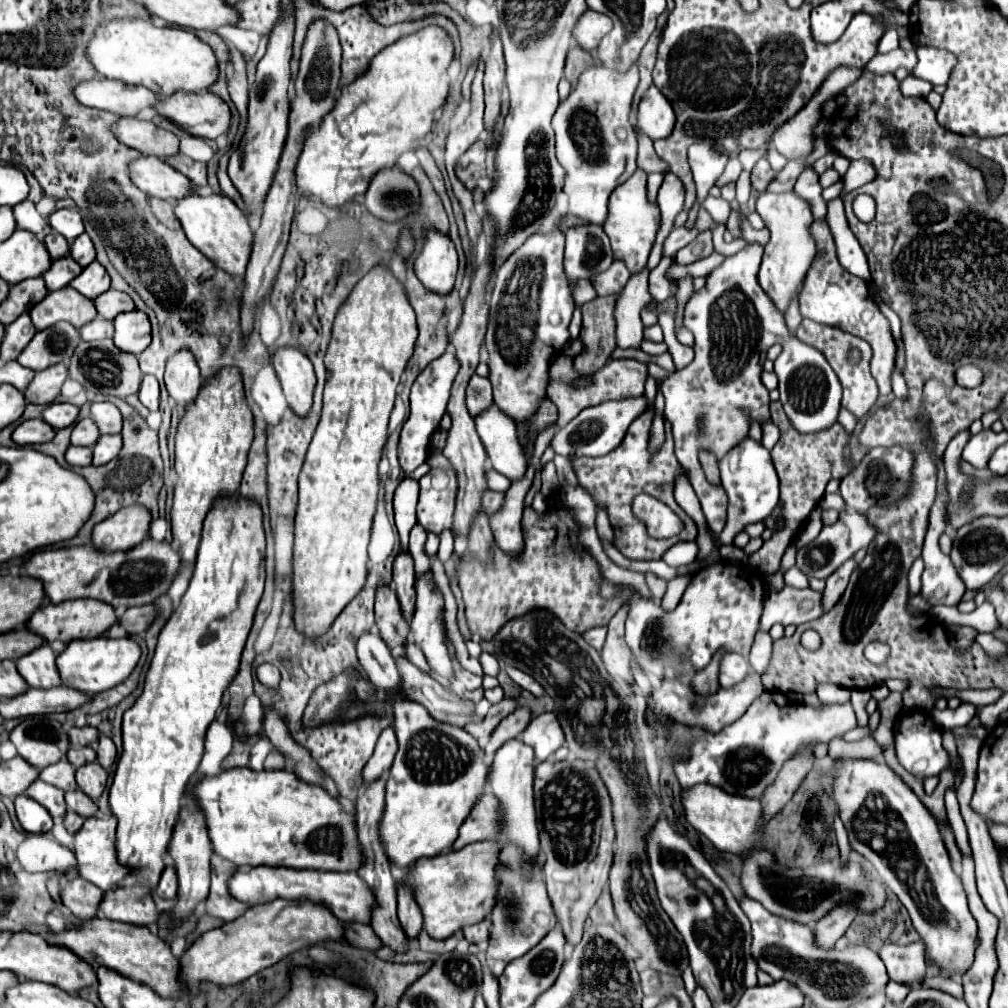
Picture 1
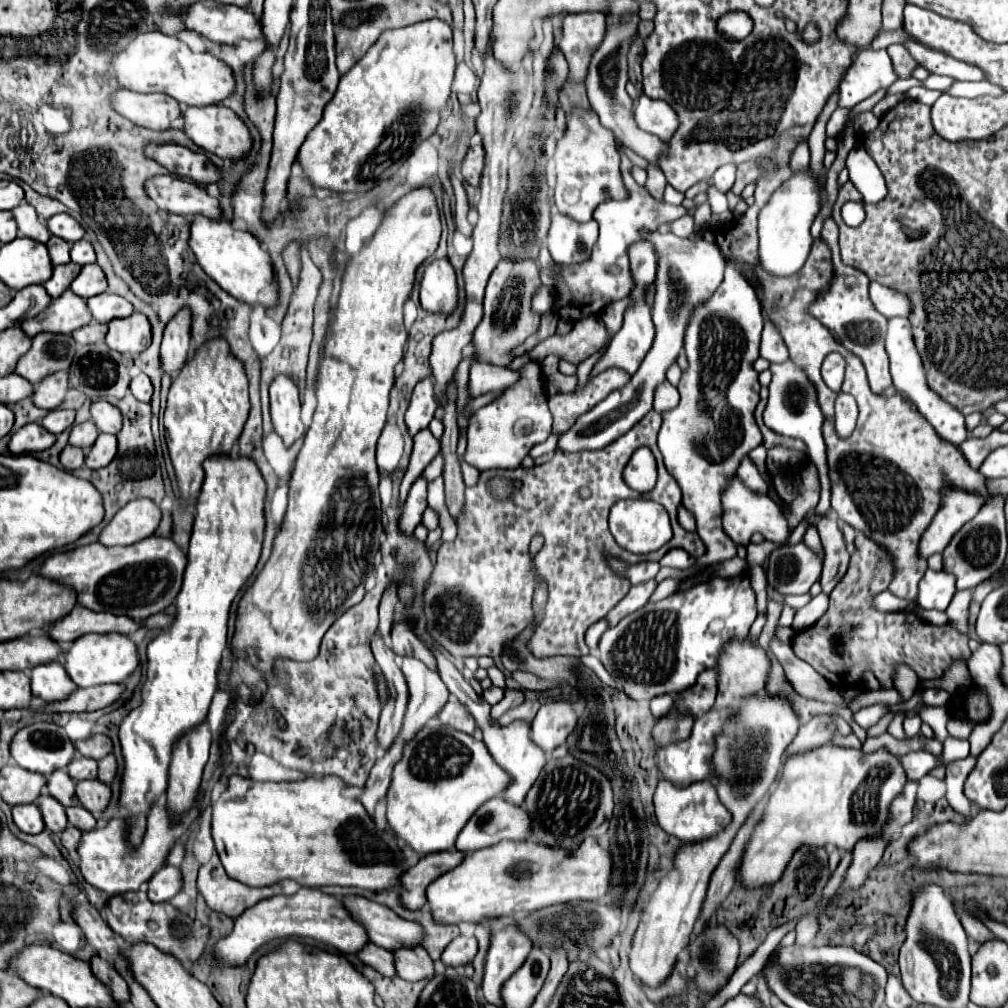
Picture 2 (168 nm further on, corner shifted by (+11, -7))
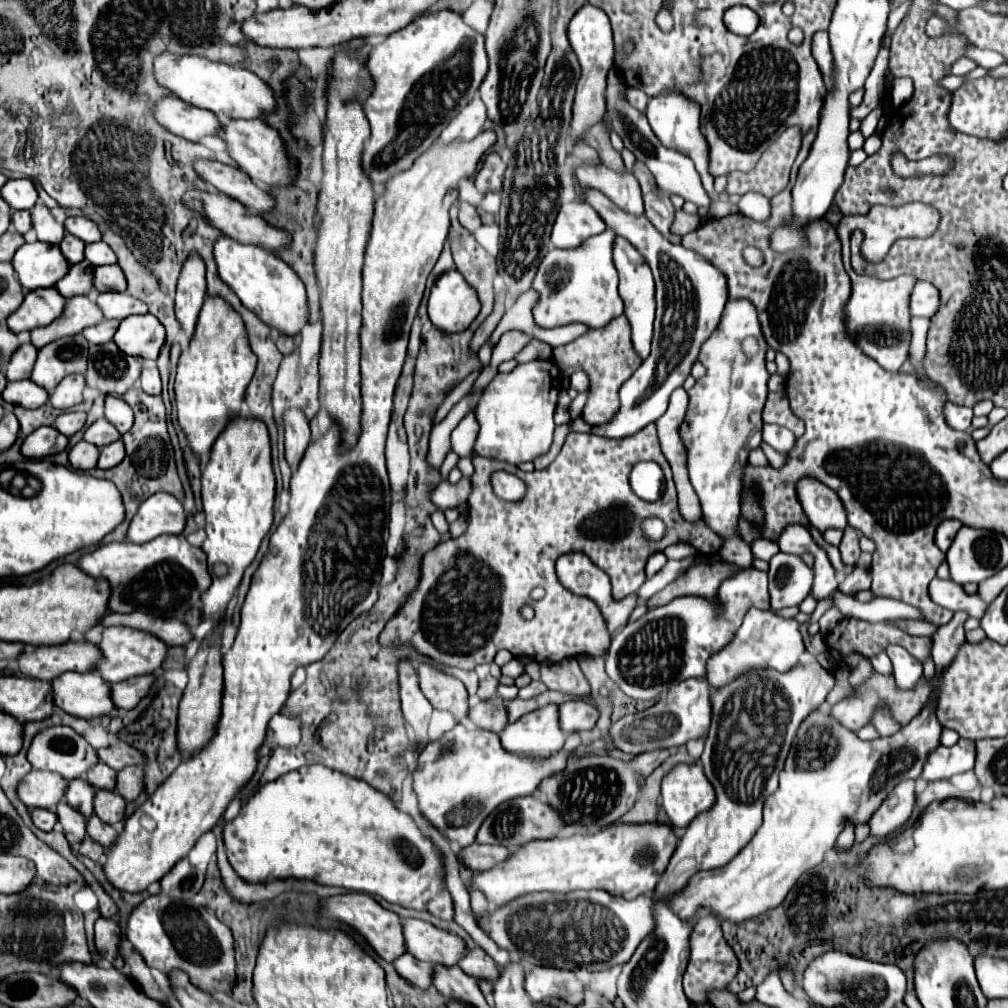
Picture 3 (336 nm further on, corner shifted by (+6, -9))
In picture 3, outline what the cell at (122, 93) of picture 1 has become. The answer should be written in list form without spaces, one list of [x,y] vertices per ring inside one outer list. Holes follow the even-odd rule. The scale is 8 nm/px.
[[[173,95],[157,101],[153,113],[163,127],[189,141],[199,141],[207,135],[221,135],[221,121],[215,113],[199,109]]]

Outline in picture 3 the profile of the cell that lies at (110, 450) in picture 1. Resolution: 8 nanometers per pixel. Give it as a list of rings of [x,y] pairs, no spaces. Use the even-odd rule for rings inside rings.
[[[119,439],[119,441],[115,441],[115,443],[111,443],[111,445],[105,445],[105,447],[101,449],[101,457],[99,457],[97,467],[99,467],[99,469],[111,469],[111,467],[119,465],[121,459],[125,459],[125,445],[123,445],[123,441]]]

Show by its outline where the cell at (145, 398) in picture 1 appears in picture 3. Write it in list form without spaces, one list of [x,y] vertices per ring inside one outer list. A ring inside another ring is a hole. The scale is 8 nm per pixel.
[[[157,365],[143,367],[143,373],[141,373],[141,387],[143,387],[143,391],[149,393],[149,395],[161,395],[161,377],[159,377]]]

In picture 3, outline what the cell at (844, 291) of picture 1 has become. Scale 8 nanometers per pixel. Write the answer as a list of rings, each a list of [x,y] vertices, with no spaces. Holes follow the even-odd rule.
[[[865,215],[844,216],[836,227],[839,239],[843,243],[843,265],[853,283],[851,299],[845,307],[847,329],[857,339],[859,347],[869,357],[873,357],[883,369],[899,371],[901,365],[909,357],[909,321],[911,321],[909,297],[911,297],[911,291],[913,291],[913,285],[917,279],[909,277],[909,275],[901,275],[895,279],[883,281],[883,279],[875,279],[875,277],[867,277],[867,275],[857,275],[853,271],[853,267],[849,263],[849,237],[854,230],[859,228],[861,217],[865,217]]]

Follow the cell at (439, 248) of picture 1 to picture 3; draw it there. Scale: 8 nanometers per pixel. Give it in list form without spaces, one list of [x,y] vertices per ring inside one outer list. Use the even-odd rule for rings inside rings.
[[[449,271],[437,279],[429,297],[429,317],[435,327],[447,333],[465,331],[481,311],[477,291],[459,271]]]

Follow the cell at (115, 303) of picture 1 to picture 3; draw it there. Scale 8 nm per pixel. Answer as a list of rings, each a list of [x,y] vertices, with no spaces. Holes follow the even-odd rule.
[[[99,293],[97,305],[107,319],[125,319],[129,315],[145,315],[149,309],[143,301],[127,293]]]

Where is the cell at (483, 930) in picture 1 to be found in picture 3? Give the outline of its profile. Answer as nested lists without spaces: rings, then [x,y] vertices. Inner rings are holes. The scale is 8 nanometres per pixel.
[[[481,947],[469,949],[467,955],[459,961],[459,967],[467,975],[473,975],[475,979],[491,979],[493,981],[493,979],[499,977],[499,971],[497,971],[495,961]]]

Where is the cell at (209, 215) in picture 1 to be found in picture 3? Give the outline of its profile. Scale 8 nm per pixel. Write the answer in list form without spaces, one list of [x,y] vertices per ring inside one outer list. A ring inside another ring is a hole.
[[[225,235],[215,241],[213,253],[221,279],[237,293],[237,297],[247,309],[251,309],[261,321],[265,321],[271,329],[277,329],[283,335],[301,333],[301,329],[309,321],[305,285],[285,261],[277,259],[275,253],[263,247],[239,245]]]

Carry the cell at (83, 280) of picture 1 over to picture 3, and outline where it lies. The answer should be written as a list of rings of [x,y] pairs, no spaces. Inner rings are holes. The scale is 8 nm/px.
[[[105,265],[95,269],[95,289],[99,293],[103,291],[125,291],[127,289],[127,279],[117,265]]]

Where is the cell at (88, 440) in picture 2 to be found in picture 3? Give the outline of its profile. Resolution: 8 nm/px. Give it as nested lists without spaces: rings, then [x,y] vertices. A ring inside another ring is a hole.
[[[107,419],[95,421],[95,423],[85,431],[85,441],[97,445],[99,449],[103,449],[105,445],[109,445],[109,443],[113,443],[113,441],[117,441],[117,439],[121,439],[121,433],[119,433]]]

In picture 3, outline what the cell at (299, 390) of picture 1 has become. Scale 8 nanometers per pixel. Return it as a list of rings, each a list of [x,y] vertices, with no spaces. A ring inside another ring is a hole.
[[[287,409],[283,425],[285,425],[285,459],[291,471],[295,471],[305,455],[305,449],[309,447],[309,435],[311,435],[309,421],[299,409]]]

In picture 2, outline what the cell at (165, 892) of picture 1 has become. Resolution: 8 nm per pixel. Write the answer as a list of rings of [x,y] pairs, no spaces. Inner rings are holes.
[[[164,865],[150,881],[148,881],[148,897],[152,903],[170,901],[182,889],[182,875],[178,867]]]

